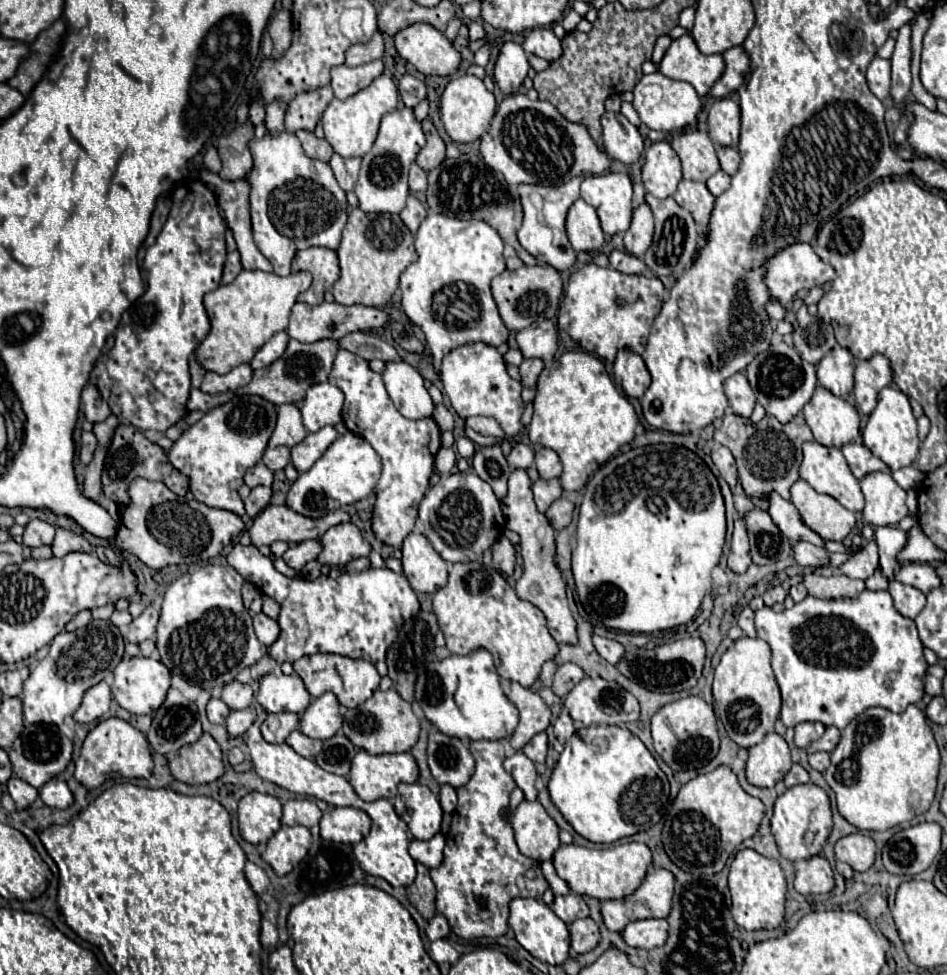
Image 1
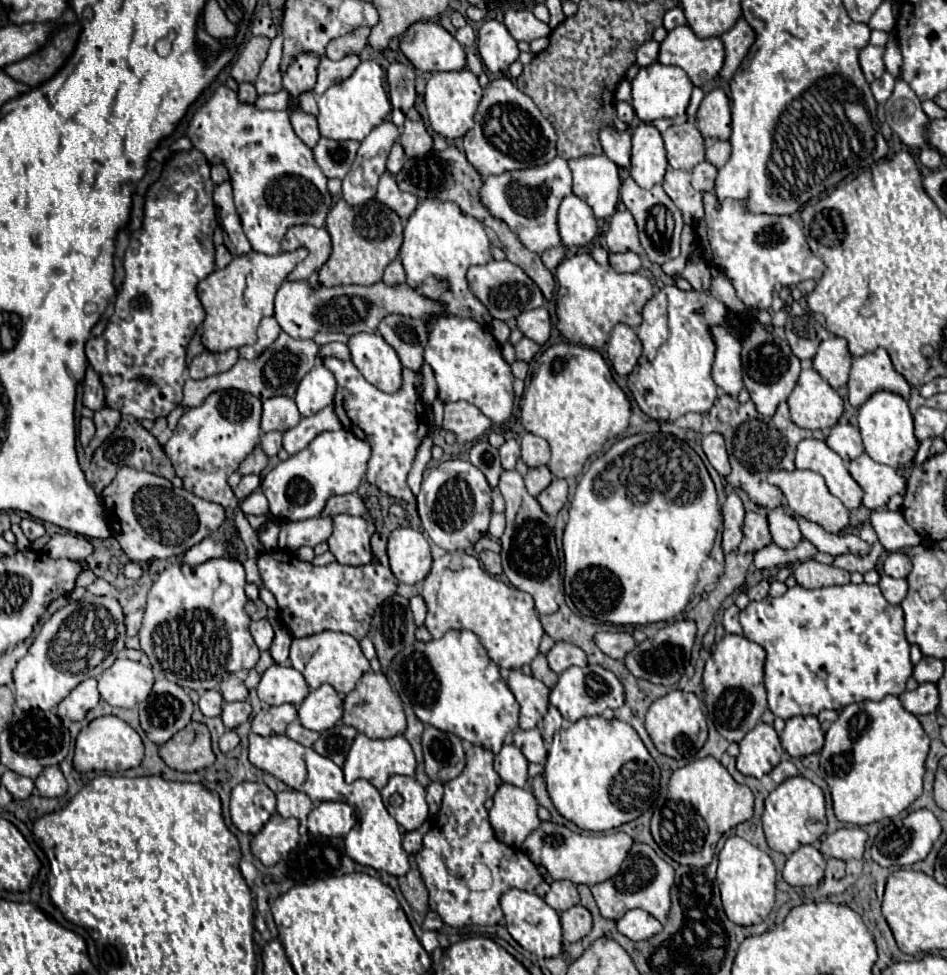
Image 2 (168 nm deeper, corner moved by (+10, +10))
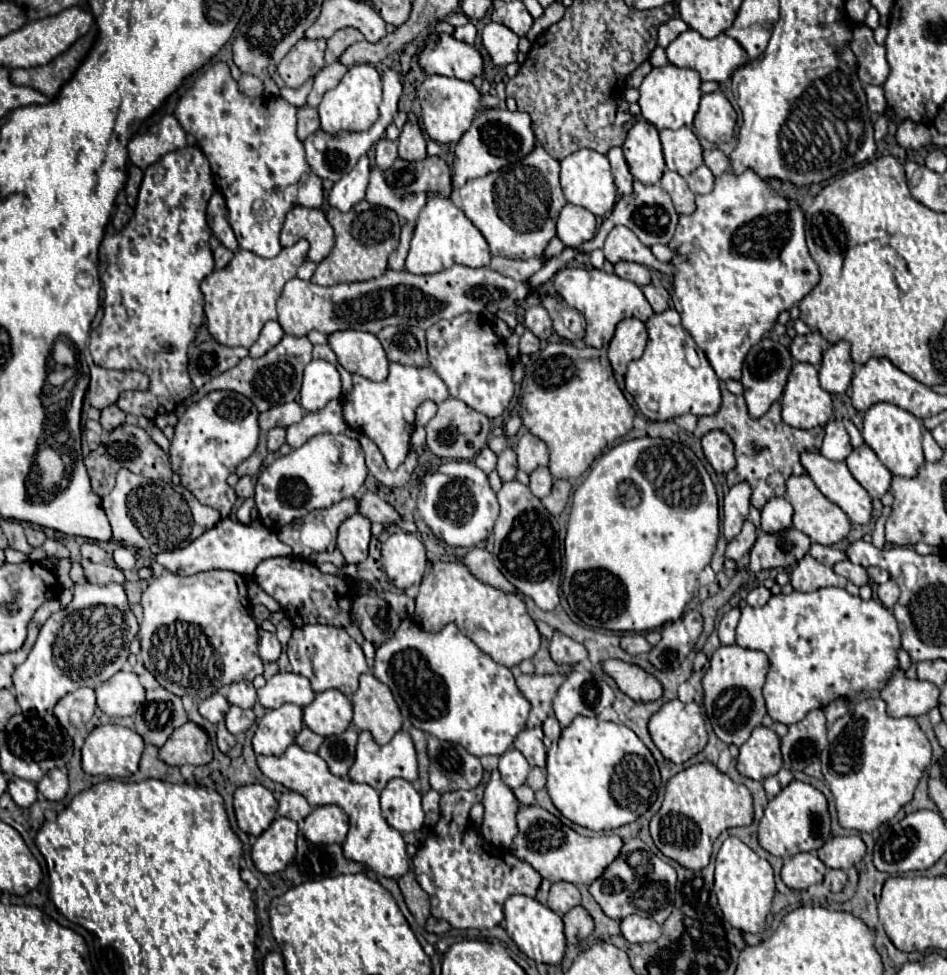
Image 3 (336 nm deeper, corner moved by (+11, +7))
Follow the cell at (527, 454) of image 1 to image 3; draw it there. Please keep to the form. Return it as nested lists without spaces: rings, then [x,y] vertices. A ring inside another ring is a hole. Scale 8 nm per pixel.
[[[505,449],[503,453],[499,453],[497,473],[499,473],[503,483],[515,479],[515,473],[517,473],[517,455],[515,455],[513,449]]]

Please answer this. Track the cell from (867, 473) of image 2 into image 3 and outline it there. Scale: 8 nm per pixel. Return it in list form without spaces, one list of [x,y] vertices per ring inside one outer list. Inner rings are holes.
[[[869,445],[857,447],[847,459],[845,459],[849,471],[853,477],[865,487],[865,491],[871,497],[883,497],[883,493],[889,491],[891,485],[891,473],[889,469],[879,461],[875,451]]]

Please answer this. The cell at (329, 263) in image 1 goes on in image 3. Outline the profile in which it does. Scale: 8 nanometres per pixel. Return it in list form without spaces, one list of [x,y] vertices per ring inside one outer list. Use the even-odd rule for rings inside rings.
[[[295,205],[287,217],[281,231],[281,245],[291,247],[295,241],[307,239],[311,249],[307,259],[319,263],[333,249],[333,227],[329,225],[325,213],[321,209],[311,209],[303,205]]]

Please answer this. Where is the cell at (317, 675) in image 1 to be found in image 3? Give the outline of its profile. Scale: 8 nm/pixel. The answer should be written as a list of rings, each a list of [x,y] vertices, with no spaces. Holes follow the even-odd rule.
[[[303,625],[293,629],[287,655],[293,673],[305,675],[311,681],[315,693],[321,693],[325,689],[337,689],[351,697],[357,691],[359,675],[369,671],[369,665],[365,663],[365,655],[359,643],[351,639],[343,629],[331,625]]]

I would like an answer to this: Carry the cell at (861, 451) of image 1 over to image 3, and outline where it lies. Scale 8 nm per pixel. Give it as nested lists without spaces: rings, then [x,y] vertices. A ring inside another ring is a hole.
[[[849,419],[829,421],[825,425],[825,437],[821,447],[823,457],[831,461],[843,461],[859,445],[863,445],[861,431]]]

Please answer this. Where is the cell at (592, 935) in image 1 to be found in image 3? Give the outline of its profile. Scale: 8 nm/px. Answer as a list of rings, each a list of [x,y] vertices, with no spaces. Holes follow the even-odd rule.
[[[573,907],[569,913],[565,913],[563,923],[567,943],[577,945],[593,933],[593,917],[583,907]]]

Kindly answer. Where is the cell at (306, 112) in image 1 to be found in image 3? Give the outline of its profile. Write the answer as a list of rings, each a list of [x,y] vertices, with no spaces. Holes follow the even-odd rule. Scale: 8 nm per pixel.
[[[301,39],[279,63],[277,71],[285,83],[285,87],[297,89],[301,87],[309,77],[317,75],[321,67],[325,53],[325,39]]]

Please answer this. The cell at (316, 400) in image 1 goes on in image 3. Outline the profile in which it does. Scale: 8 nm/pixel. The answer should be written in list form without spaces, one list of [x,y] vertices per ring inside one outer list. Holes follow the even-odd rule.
[[[313,359],[305,367],[305,377],[303,377],[303,387],[301,387],[303,409],[319,411],[331,399],[337,399],[339,393],[341,393],[341,379],[337,367],[323,359]]]

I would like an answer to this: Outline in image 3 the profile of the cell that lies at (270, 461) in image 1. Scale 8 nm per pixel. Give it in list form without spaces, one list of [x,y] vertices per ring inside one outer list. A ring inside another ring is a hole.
[[[273,427],[267,433],[267,447],[269,451],[277,451],[285,443],[285,429],[283,427]]]

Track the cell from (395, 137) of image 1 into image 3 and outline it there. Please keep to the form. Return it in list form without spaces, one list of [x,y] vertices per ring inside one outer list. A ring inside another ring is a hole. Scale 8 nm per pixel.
[[[361,157],[347,177],[337,181],[327,195],[331,207],[339,211],[349,211],[359,201],[365,199],[365,189],[369,181],[369,157]]]

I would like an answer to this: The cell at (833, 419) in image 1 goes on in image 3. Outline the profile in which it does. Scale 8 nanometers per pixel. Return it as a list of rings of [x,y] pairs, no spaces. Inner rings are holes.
[[[795,363],[781,397],[783,421],[797,429],[825,425],[833,417],[831,395],[821,389],[817,369],[811,363]]]

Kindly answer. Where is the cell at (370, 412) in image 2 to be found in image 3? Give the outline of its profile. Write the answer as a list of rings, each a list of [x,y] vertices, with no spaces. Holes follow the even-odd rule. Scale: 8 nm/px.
[[[389,363],[389,379],[371,381],[361,375],[353,375],[353,391],[343,397],[343,415],[351,429],[367,435],[383,453],[387,467],[397,469],[407,453],[409,439],[415,425],[415,409],[427,397],[449,397],[449,391],[433,367],[405,367]]]

